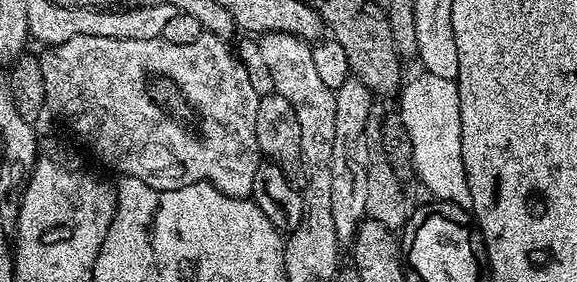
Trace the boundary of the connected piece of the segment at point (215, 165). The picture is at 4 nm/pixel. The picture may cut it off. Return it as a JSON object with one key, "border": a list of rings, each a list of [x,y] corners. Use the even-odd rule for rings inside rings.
{"border":[[[82,34],[81,36],[72,36],[62,41],[61,44],[54,44],[44,49],[45,53],[40,53],[39,63],[41,65],[41,73],[45,79],[45,108],[53,111],[61,120],[69,123],[69,128],[106,164],[109,168],[121,172],[122,177],[134,176],[136,180],[142,180],[147,186],[156,188],[157,190],[175,190],[182,188],[188,184],[197,184],[200,180],[206,180],[208,184],[214,184],[215,187],[223,194],[228,196],[239,196],[249,198],[253,195],[253,183],[255,182],[255,170],[259,170],[259,166],[263,162],[263,157],[257,139],[255,138],[255,110],[259,110],[259,97],[255,94],[251,87],[250,79],[247,76],[247,70],[238,60],[238,57],[231,51],[230,45],[226,41],[221,40],[218,36],[210,36],[203,34],[196,38],[195,42],[186,45],[176,45],[167,42],[162,38],[155,40],[123,40],[116,35],[100,36],[100,34]],[[148,72],[154,72],[157,76],[166,76],[179,91],[185,95],[185,100],[191,107],[197,111],[197,120],[201,123],[201,136],[192,136],[187,129],[181,124],[176,124],[171,117],[165,116],[165,112],[149,97],[149,92],[145,89],[145,75]]]}

